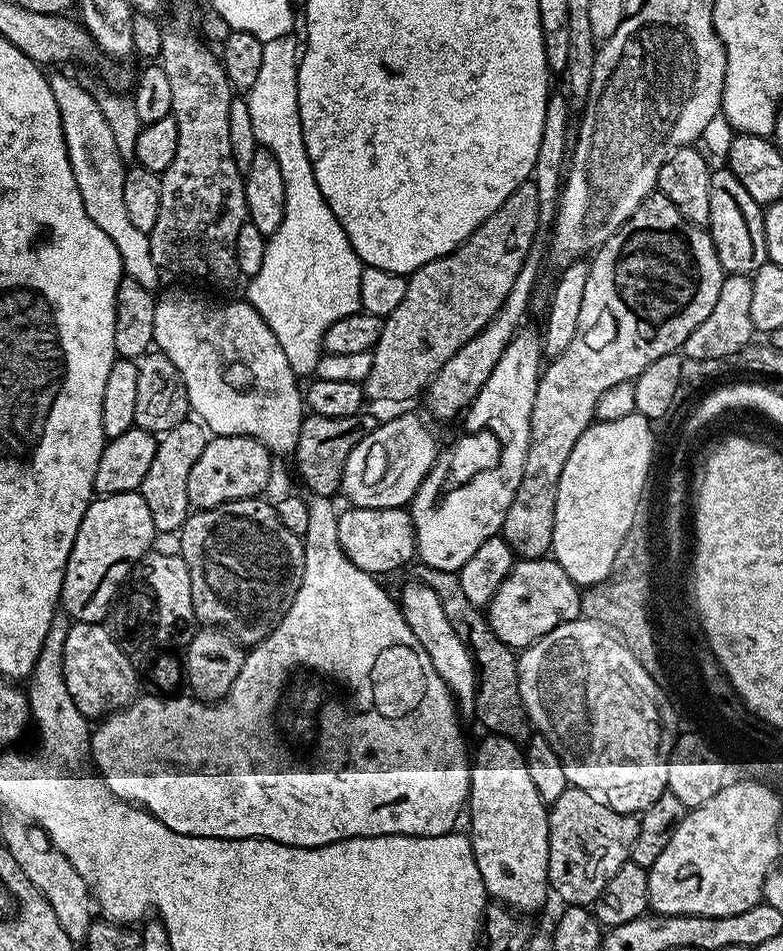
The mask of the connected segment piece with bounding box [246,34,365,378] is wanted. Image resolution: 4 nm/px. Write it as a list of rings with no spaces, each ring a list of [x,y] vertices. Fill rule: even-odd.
[[[289,34],[282,38],[264,41],[262,67],[258,70],[258,79],[254,81],[252,89],[246,93],[246,99],[250,106],[250,122],[254,122],[256,143],[259,147],[266,149],[267,152],[274,156],[274,162],[278,162],[278,170],[282,170],[282,183],[286,186],[286,214],[282,214],[282,226],[278,226],[278,230],[274,235],[267,237],[268,245],[266,246],[266,258],[262,258],[262,270],[258,270],[258,274],[247,281],[248,296],[246,295],[246,300],[247,303],[252,305],[254,310],[258,310],[261,318],[268,323],[270,330],[274,332],[274,338],[278,338],[278,346],[282,346],[282,351],[286,353],[286,362],[290,362],[294,374],[298,378],[304,378],[304,376],[311,377],[313,375],[316,362],[322,355],[322,345],[326,330],[330,330],[330,326],[334,326],[334,322],[338,322],[338,318],[346,318],[350,314],[361,311],[360,283],[362,282],[362,270],[365,265],[354,250],[354,246],[350,242],[346,230],[338,222],[334,210],[330,210],[326,198],[322,198],[322,190],[318,190],[318,178],[314,178],[314,166],[310,166],[310,154],[306,154],[306,142],[302,134],[300,107],[298,106],[298,70],[300,69],[302,48],[298,40],[296,44],[294,37],[295,35]]]

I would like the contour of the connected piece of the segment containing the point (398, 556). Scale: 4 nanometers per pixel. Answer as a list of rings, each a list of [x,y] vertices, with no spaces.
[[[347,507],[338,514],[340,548],[359,569],[375,576],[383,576],[413,559],[416,532],[411,513],[404,508]]]

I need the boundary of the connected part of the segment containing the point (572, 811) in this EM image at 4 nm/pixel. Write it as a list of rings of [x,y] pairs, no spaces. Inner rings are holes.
[[[571,786],[562,794],[562,798],[551,801],[548,810],[548,837],[550,838],[550,862],[548,863],[548,883],[551,891],[556,892],[565,901],[568,906],[592,906],[595,905],[598,894],[602,894],[602,890],[606,890],[606,882],[610,882],[610,878],[614,878],[614,874],[618,874],[618,870],[622,870],[622,866],[629,863],[632,855],[632,847],[634,846],[634,838],[638,838],[639,819],[635,815],[627,812],[619,812],[611,808],[601,797],[582,790],[581,788],[573,788]]]

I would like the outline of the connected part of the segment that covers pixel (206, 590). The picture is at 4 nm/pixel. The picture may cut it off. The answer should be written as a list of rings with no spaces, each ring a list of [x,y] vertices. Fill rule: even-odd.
[[[247,496],[222,506],[201,508],[189,515],[179,535],[179,554],[190,570],[190,590],[194,594],[197,621],[204,626],[223,628],[241,646],[263,640],[294,602],[304,573],[304,541],[282,526],[275,503],[267,504],[264,498]]]

